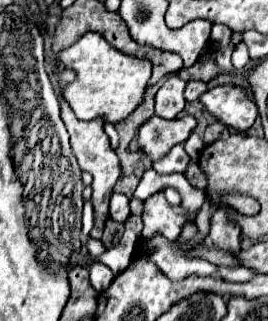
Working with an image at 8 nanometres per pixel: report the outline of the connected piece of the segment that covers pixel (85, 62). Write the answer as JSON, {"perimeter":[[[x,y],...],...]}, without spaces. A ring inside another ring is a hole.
{"perimeter":[[[87,32],[71,48],[59,52],[59,62],[77,72],[77,78],[63,90],[63,96],[73,108],[75,116],[79,120],[93,120],[103,116],[111,124],[125,120],[143,102],[153,68],[149,60],[115,52],[115,48],[111,48],[111,44],[107,44],[107,40],[103,40],[103,36],[97,32]]]}

